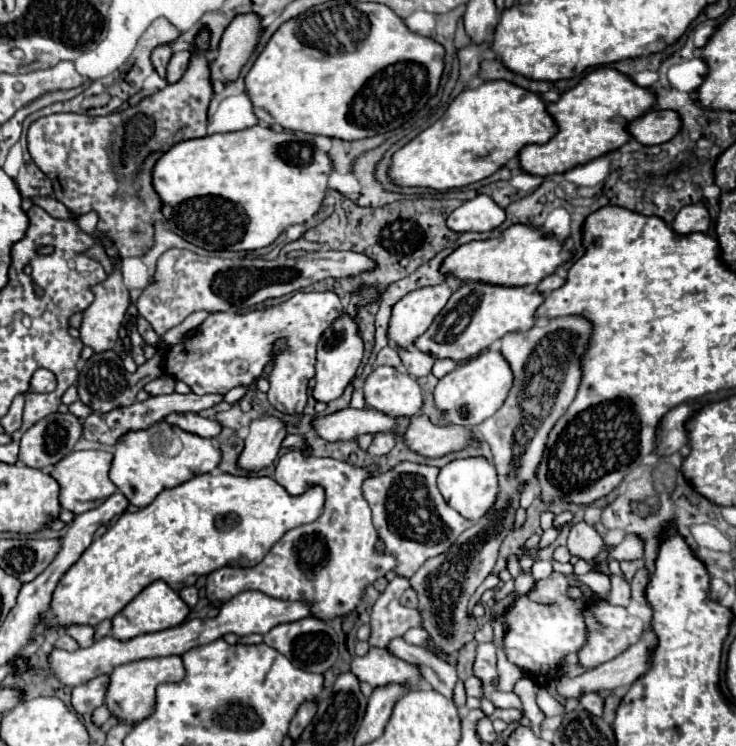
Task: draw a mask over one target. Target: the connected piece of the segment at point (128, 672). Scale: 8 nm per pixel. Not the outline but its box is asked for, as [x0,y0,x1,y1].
[106,655,186,723]

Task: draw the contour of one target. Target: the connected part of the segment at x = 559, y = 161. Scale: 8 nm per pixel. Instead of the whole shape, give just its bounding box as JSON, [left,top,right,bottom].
[518,67,654,177]

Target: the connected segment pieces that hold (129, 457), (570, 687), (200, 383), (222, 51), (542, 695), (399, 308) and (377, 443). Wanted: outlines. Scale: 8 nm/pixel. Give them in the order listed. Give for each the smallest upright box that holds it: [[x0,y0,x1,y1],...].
[[110,421,220,505],[556,627,658,699],[164,291,342,413],[212,13,260,83],[536,689,564,717],[388,283,452,349],[368,431,396,457]]

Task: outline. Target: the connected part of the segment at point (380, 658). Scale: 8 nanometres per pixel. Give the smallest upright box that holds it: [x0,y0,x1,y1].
[352,647,420,687]

